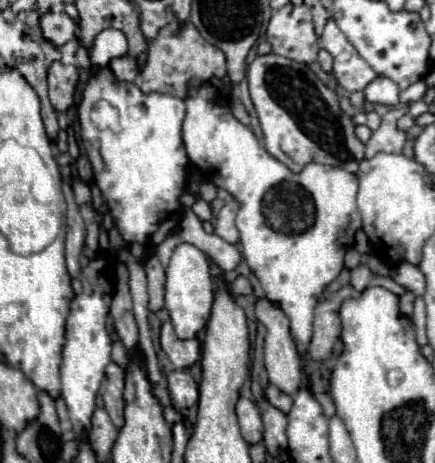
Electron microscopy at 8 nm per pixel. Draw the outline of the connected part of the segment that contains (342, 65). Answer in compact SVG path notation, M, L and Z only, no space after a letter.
M333 18L327 20L319 44L333 56L333 74L343 90L347 92L363 90L377 76L375 70L371 70L371 66L367 66L367 62L359 58L357 50L337 28Z

